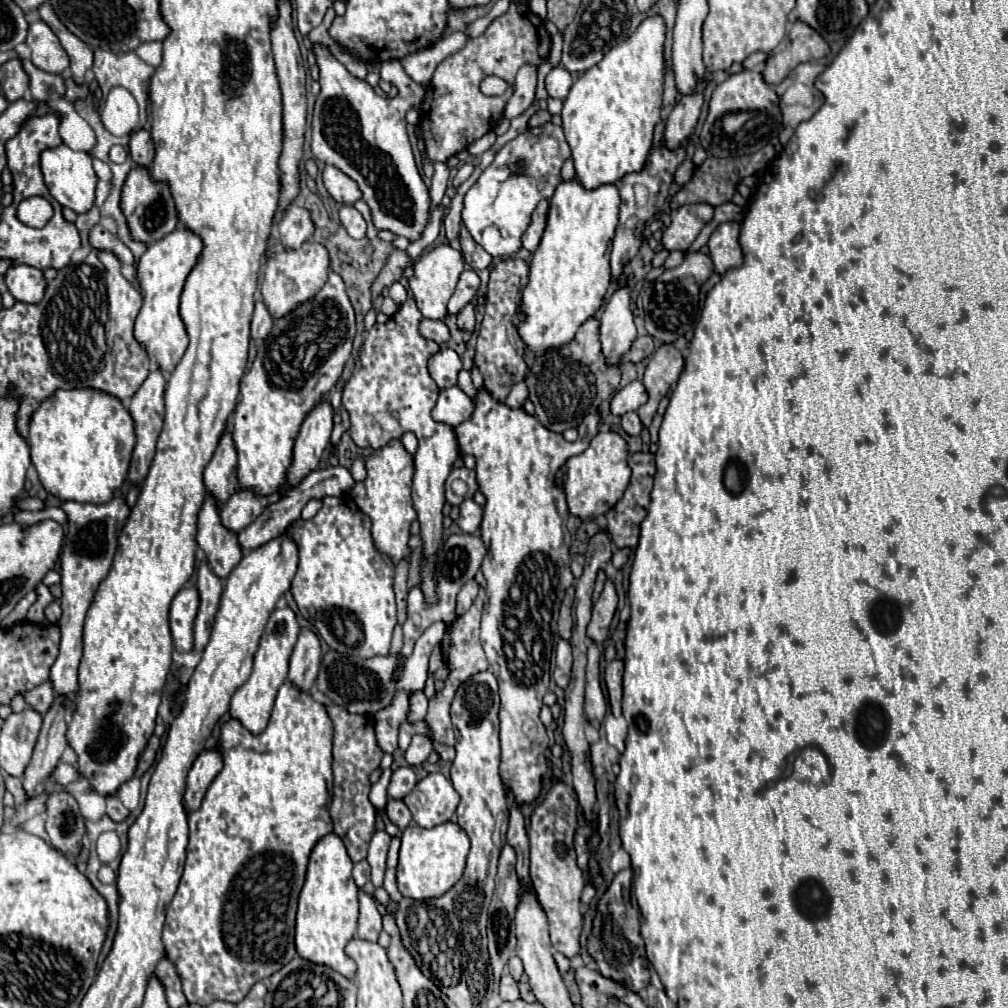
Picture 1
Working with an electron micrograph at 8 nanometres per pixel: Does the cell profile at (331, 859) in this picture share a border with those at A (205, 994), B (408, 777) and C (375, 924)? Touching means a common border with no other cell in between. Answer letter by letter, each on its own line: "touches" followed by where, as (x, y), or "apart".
A: touches (301, 890)
B: apart
C: touches (358, 912)

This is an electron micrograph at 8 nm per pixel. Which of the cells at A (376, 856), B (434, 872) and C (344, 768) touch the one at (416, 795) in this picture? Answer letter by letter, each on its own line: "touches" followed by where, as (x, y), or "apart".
A: apart
B: touches (432, 826)
C: apart

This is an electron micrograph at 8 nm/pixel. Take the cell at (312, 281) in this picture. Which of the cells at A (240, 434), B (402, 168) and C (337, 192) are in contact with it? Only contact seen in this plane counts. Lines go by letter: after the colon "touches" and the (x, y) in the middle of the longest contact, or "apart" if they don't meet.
A: touches (307, 299)
B: apart
C: apart

